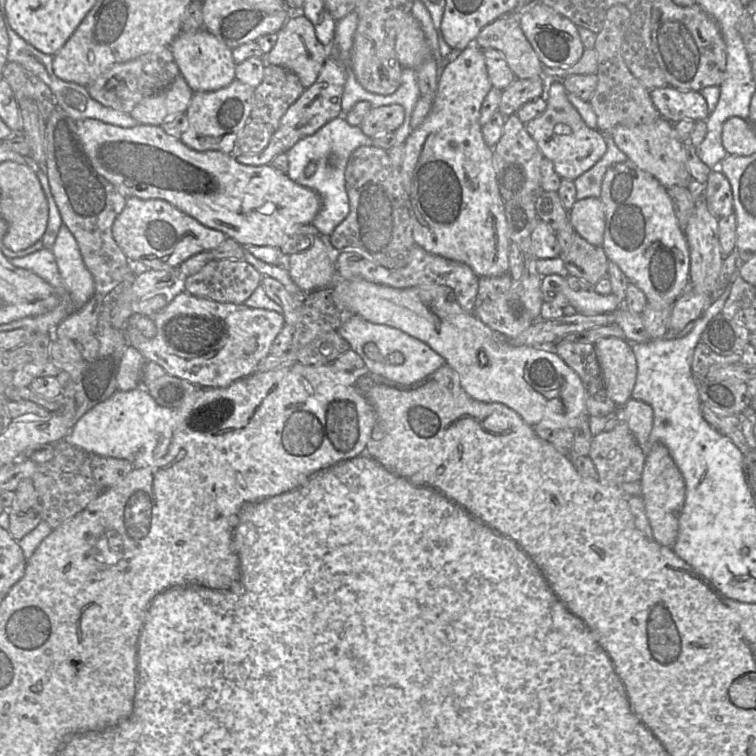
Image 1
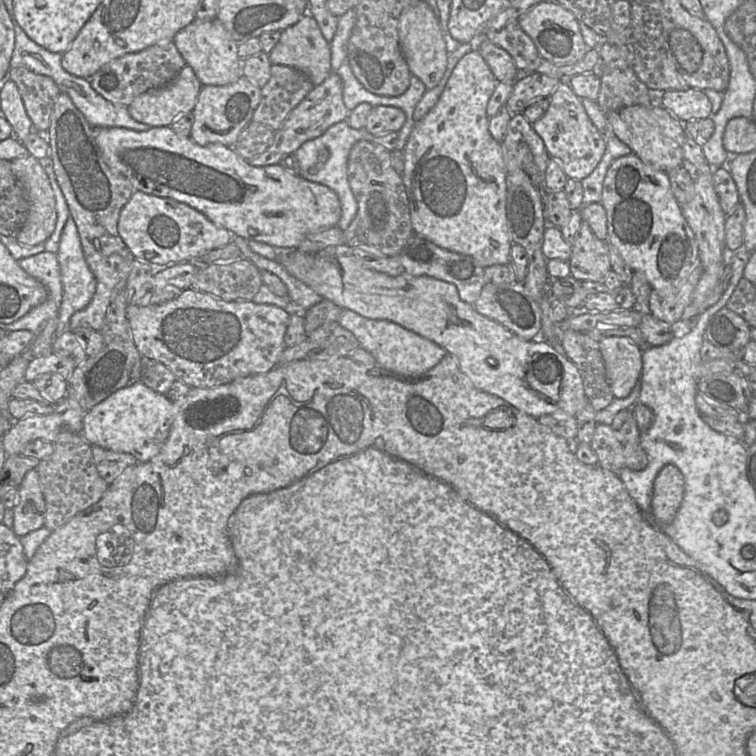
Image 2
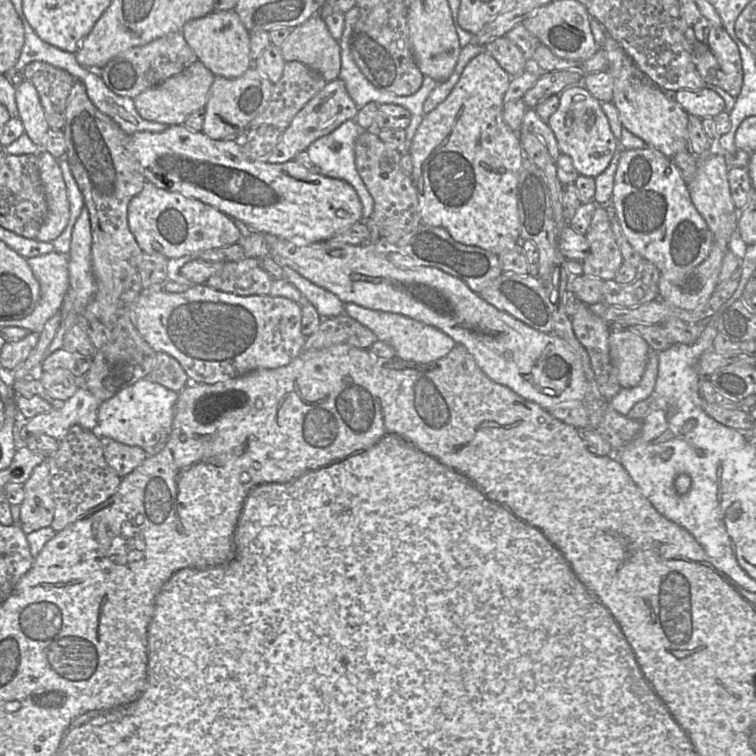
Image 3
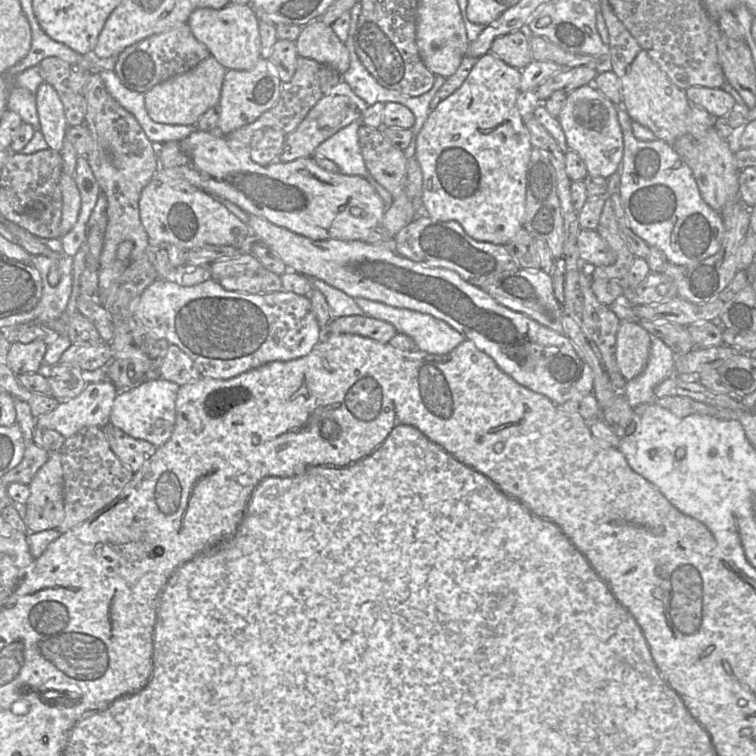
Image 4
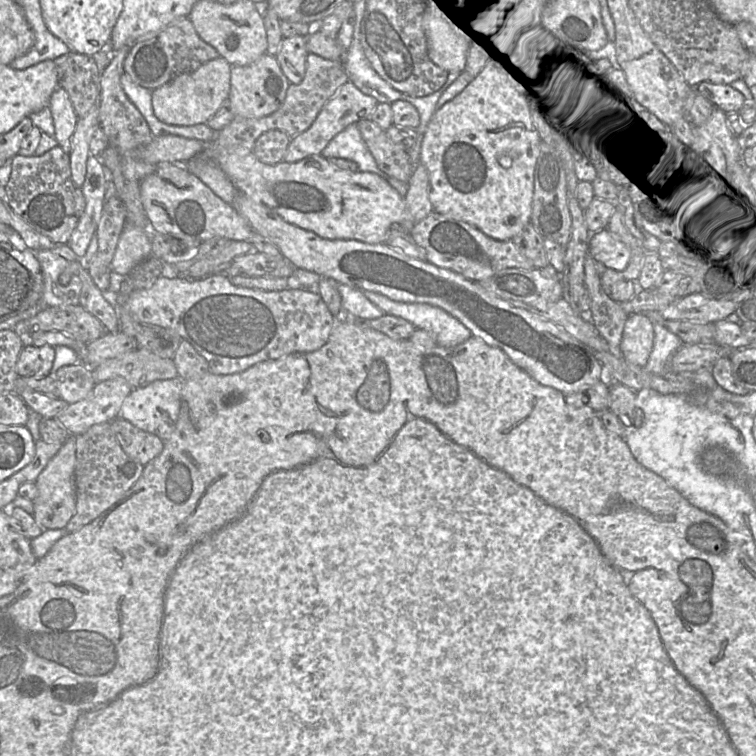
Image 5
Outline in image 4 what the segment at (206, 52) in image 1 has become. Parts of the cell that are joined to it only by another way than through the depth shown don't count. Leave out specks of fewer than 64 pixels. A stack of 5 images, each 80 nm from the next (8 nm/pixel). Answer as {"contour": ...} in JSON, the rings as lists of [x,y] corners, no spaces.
{"contour":[[[228,4],[221,9],[198,8],[190,14],[187,24],[193,36],[206,46],[210,56],[227,70],[250,70],[260,58],[259,20],[249,4]]]}

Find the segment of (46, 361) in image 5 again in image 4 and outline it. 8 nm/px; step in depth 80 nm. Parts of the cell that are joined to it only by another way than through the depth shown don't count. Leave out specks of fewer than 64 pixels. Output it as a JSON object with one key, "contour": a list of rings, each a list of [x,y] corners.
{"contour":[[[35,340],[28,344],[11,343],[7,364],[16,376],[38,373],[47,347],[48,345],[42,340]]]}

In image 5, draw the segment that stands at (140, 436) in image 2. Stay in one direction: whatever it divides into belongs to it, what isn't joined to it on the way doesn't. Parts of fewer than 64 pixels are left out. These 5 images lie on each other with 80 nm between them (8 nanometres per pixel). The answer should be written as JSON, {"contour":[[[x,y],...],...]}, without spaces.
{"contour":[[[180,378],[156,380],[146,386],[133,389],[124,399],[119,417],[135,427],[154,434],[164,442],[173,433],[180,411],[183,381]]]}

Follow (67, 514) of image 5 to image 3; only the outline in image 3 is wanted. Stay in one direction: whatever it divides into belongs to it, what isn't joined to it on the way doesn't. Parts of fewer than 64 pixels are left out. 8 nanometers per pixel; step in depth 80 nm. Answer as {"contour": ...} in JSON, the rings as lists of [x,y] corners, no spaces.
{"contour":[[[49,460],[36,466],[23,484],[24,499],[20,504],[20,528],[25,534],[51,525],[55,502],[50,485]]]}

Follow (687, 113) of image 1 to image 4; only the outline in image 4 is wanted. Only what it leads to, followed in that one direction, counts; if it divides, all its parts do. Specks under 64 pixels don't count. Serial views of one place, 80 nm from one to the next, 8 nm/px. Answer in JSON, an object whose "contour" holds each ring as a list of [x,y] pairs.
{"contour":[[[696,86],[685,93],[692,105],[703,107],[716,118],[726,118],[736,104],[734,97],[722,88]]]}

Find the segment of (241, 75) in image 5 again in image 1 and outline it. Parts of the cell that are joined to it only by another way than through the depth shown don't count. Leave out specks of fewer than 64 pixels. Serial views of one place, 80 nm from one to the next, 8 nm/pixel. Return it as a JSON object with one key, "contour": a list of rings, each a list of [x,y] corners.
{"contour":[[[234,80],[228,86],[212,91],[194,93],[185,112],[188,128],[180,136],[180,141],[196,151],[219,151],[235,154],[239,135],[249,121],[253,103],[254,88]]]}

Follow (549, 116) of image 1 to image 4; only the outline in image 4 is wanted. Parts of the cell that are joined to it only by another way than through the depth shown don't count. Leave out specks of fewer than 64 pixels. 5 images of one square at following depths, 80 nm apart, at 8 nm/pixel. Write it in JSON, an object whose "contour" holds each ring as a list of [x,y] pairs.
{"contour":[[[593,84],[585,85],[568,93],[566,103],[557,116],[565,134],[568,150],[575,151],[585,162],[588,175],[608,178],[618,171],[623,159],[623,131],[618,120],[619,107]]]}

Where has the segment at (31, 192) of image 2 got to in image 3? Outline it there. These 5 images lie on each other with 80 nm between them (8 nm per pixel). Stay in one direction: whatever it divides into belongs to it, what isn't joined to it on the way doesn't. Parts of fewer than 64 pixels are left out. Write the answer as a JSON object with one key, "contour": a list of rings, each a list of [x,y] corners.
{"contour":[[[45,151],[39,152],[40,178],[48,211],[36,240],[53,242],[65,230],[70,219],[70,202],[60,159]]]}

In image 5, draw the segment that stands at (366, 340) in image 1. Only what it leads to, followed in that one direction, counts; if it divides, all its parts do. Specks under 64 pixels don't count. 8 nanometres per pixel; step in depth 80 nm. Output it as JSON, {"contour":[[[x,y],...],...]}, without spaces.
{"contour":[[[375,292],[364,293],[386,315],[403,318],[416,329],[432,333],[435,344],[440,347],[452,348],[471,337],[471,332],[461,322],[441,308],[422,303],[397,302]]]}

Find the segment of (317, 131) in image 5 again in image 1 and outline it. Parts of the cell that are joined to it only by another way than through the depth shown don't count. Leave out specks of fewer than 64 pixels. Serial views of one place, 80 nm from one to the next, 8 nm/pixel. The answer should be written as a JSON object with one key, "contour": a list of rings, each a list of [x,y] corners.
{"contour":[[[333,57],[325,60],[321,71],[314,84],[306,88],[301,96],[287,109],[282,116],[279,125],[267,147],[256,154],[235,153],[237,162],[249,166],[262,166],[269,164],[277,155],[285,154],[300,139],[317,132],[321,127],[331,120],[341,117],[341,100],[346,83],[346,71],[344,67]]]}

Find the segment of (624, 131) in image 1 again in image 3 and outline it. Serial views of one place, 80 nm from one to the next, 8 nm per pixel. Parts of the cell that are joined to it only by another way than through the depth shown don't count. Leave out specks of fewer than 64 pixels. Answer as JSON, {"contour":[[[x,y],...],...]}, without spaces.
{"contour":[[[606,34],[604,49],[607,53],[607,71],[614,81],[613,104],[623,128],[641,138],[646,146],[673,158],[687,149],[689,115],[683,107],[643,73],[619,42]]]}

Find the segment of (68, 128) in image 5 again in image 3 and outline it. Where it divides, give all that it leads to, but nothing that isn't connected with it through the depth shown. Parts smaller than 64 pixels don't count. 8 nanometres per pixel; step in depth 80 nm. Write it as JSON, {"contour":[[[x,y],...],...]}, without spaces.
{"contour":[[[23,81],[16,86],[15,101],[17,106],[17,118],[23,124],[24,133],[40,148],[42,137],[53,129],[46,120],[46,114],[40,103],[35,87]]]}

